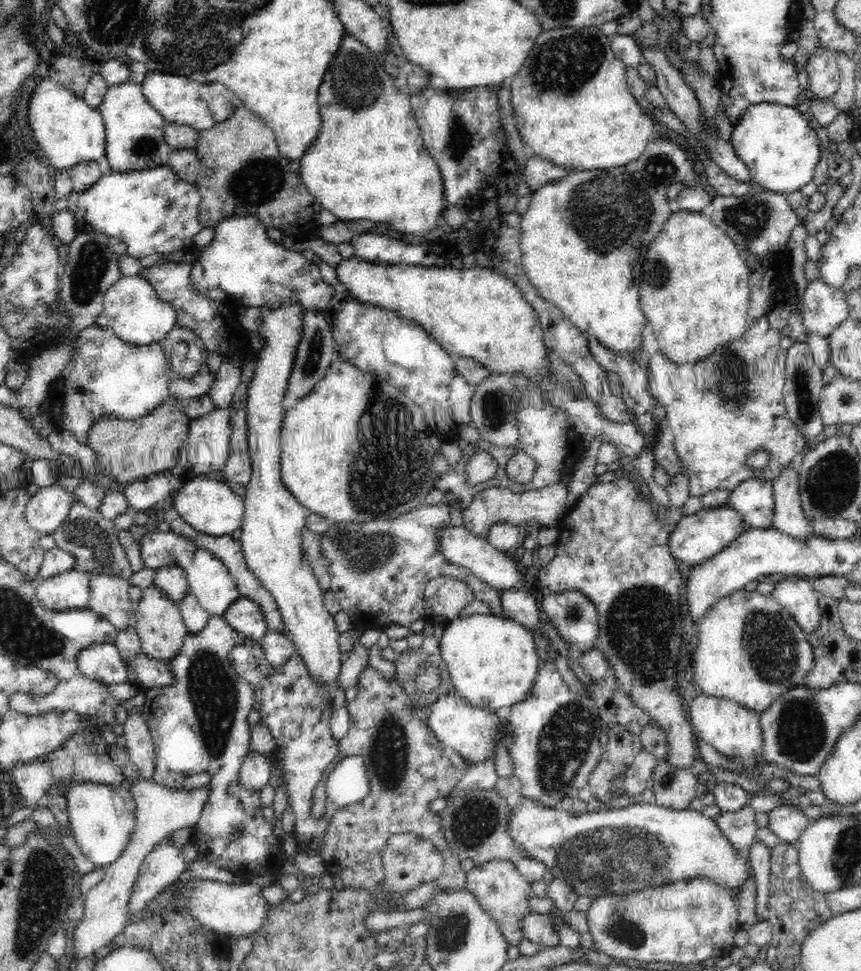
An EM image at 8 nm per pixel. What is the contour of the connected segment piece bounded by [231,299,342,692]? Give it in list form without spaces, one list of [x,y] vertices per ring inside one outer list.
[[[296,299],[292,302],[280,303],[280,306],[269,308],[253,308],[234,303],[231,305],[232,314],[240,324],[252,335],[258,335],[264,340],[262,349],[256,354],[256,372],[249,382],[245,406],[247,406],[247,435],[248,452],[251,458],[251,478],[245,486],[244,497],[244,518],[242,532],[239,538],[241,550],[244,553],[245,564],[252,574],[260,581],[266,590],[276,601],[279,610],[280,621],[283,623],[284,633],[290,638],[294,650],[301,661],[305,664],[312,681],[319,686],[325,686],[329,692],[334,692],[338,686],[338,676],[340,676],[340,666],[342,666],[342,652],[340,651],[339,638],[340,632],[334,623],[334,616],[329,614],[323,603],[323,593],[316,575],[309,567],[309,562],[303,557],[301,552],[301,532],[305,529],[306,516],[310,513],[304,508],[288,487],[282,482],[280,472],[280,460],[282,452],[282,441],[280,441],[280,430],[286,408],[283,406],[285,395],[291,373],[296,358],[296,348],[302,338],[302,326],[304,326],[305,311],[301,304],[297,304]]]

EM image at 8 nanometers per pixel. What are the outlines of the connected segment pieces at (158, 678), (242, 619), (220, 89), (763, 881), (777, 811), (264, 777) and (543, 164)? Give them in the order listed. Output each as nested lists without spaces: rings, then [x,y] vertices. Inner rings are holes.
[[[138,652],[138,654],[125,665],[130,667],[129,673],[136,675],[138,685],[144,690],[148,688],[162,688],[162,686],[172,686],[172,684],[176,682],[166,662],[149,658],[145,656],[143,652]]]
[[[237,597],[223,617],[234,630],[253,641],[262,641],[264,634],[269,631],[263,610],[258,603],[246,597]]]
[[[204,83],[200,91],[216,123],[227,119],[244,104],[237,94],[222,83]]]
[[[754,841],[749,848],[749,859],[755,877],[756,906],[755,911],[759,920],[765,920],[768,916],[767,902],[770,890],[771,856],[770,848],[764,843]]]
[[[797,803],[779,805],[768,812],[769,828],[782,842],[796,844],[802,831],[812,822]]]
[[[250,751],[240,769],[240,785],[246,791],[260,794],[262,787],[270,782],[272,768],[271,758]]]
[[[529,154],[522,180],[526,181],[533,192],[548,185],[548,182],[560,181],[568,177],[569,170],[553,165],[550,161]]]

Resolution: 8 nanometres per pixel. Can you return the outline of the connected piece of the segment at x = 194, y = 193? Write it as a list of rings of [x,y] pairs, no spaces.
[[[167,164],[156,168],[117,171],[106,169],[84,192],[72,191],[64,204],[74,214],[79,233],[119,237],[135,259],[194,249],[193,238],[202,230],[199,204],[202,195],[195,183],[181,179]]]

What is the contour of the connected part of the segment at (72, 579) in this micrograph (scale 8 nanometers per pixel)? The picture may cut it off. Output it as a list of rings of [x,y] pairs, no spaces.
[[[72,569],[36,582],[35,595],[48,610],[67,611],[89,606],[89,576]]]

